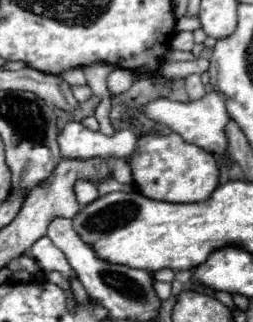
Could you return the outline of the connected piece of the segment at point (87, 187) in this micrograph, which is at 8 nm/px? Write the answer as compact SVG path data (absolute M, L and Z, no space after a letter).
M77 180L75 182L75 196L77 196L77 202L79 204L89 204L93 202L95 198L99 198L99 192L97 192L97 186L89 180Z

